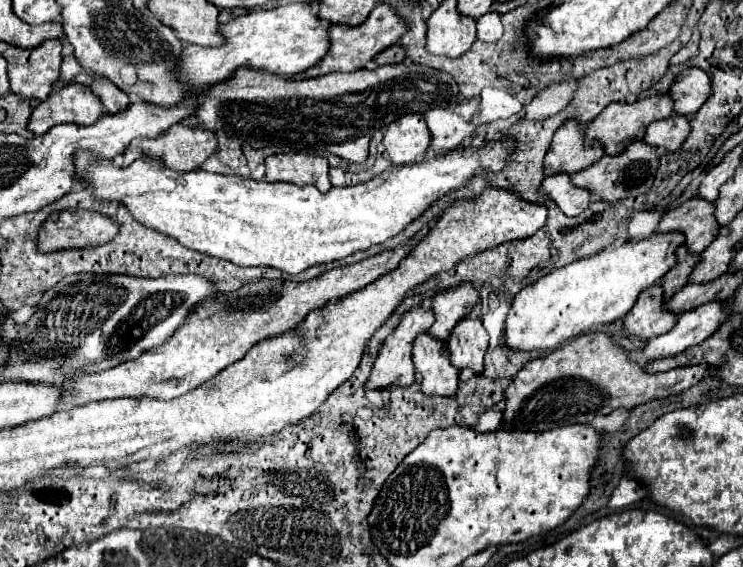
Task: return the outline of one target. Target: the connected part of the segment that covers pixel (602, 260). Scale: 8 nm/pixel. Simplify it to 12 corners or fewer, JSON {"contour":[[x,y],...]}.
{"contour":[[654,233],[514,297],[506,345],[554,349],[622,319],[676,265]]}

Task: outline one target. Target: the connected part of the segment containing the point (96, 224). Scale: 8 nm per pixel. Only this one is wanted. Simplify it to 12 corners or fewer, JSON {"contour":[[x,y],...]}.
{"contour":[[90,209],[52,213],[38,251],[88,249],[118,233],[114,219]]}

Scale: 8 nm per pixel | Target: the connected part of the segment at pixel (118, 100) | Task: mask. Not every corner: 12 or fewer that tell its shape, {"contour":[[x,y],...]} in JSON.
{"contour":[[94,79],[92,93],[108,113],[118,113],[130,103],[108,79]]}

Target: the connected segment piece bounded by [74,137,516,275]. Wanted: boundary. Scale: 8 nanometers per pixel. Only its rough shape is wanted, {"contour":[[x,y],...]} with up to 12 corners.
{"contour":[[510,137],[332,187],[76,153],[100,199],[240,267],[298,275],[498,173]]}

